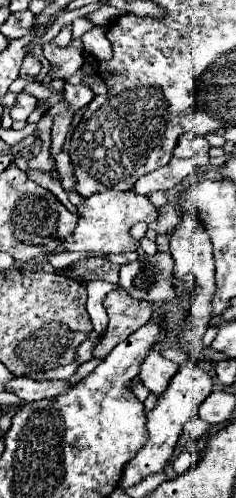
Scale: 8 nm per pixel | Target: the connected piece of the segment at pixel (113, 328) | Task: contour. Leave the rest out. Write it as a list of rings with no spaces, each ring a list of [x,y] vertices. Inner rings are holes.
[[[124,289],[110,291],[102,305],[108,313],[108,329],[92,351],[92,357],[96,359],[104,359],[120,341],[142,325],[142,319],[150,319],[152,315],[152,301],[138,301]]]

